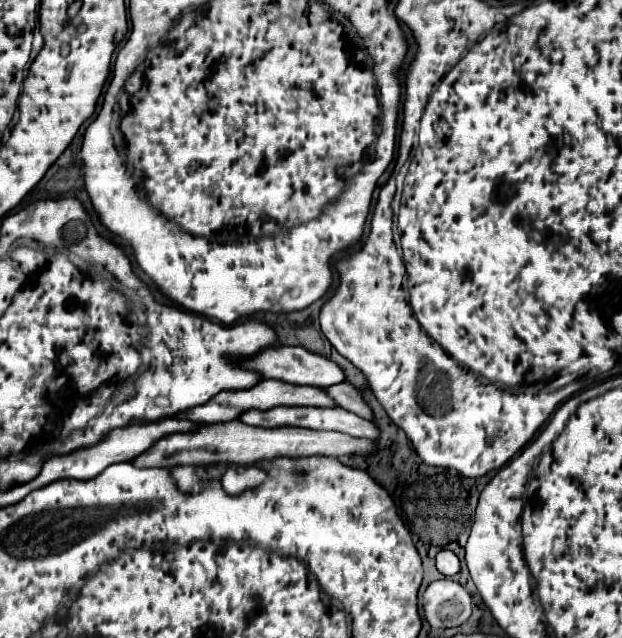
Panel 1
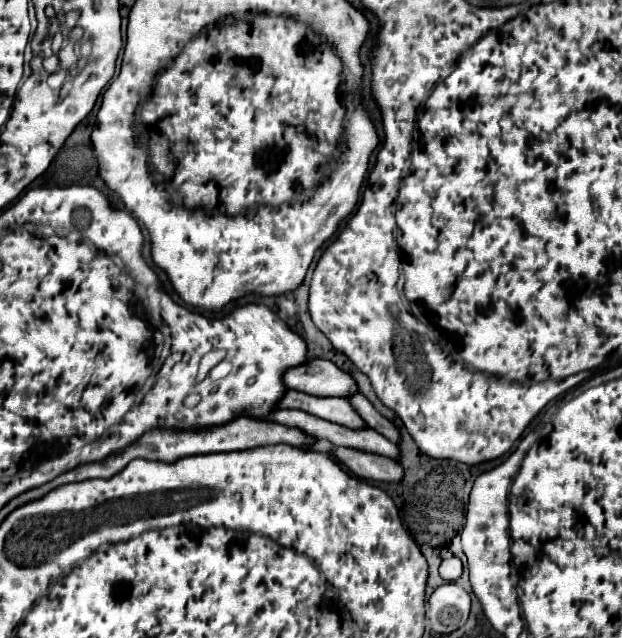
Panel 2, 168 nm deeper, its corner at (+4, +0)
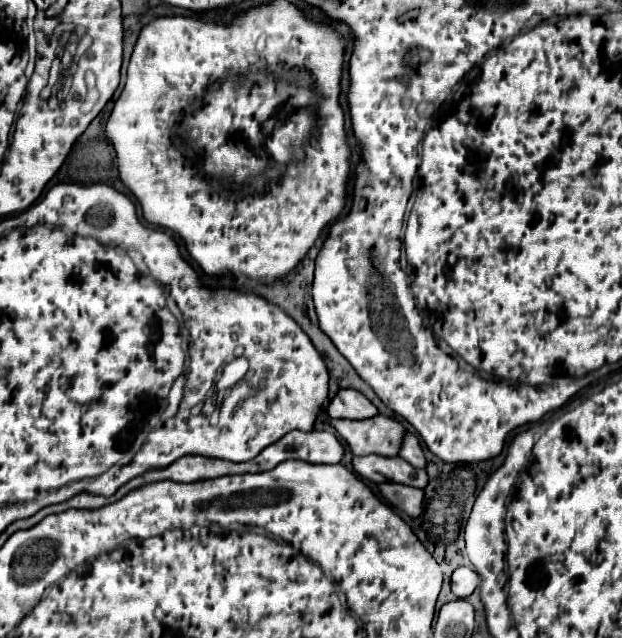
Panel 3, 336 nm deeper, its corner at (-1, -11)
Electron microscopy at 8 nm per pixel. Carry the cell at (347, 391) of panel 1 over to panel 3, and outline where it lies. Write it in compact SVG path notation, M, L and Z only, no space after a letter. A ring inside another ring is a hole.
M407 433L405 441L403 441L403 447L401 447L401 451L399 451L399 457L403 457L403 459L405 459L407 463L411 463L413 467L425 469L425 465L427 465L425 453L423 453L423 449L421 449L417 437L411 435L411 433Z

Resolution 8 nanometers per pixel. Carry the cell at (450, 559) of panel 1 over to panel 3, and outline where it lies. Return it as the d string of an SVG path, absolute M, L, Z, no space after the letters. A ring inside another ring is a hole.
M457 567L451 577L451 591L457 599L467 599L479 585L479 575L469 567Z

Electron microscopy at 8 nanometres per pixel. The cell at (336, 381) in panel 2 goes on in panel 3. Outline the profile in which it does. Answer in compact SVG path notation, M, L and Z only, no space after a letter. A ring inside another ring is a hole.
M341 389L329 403L327 411L331 419L351 419L351 421L361 421L377 415L377 407L369 403L365 395L353 389Z

